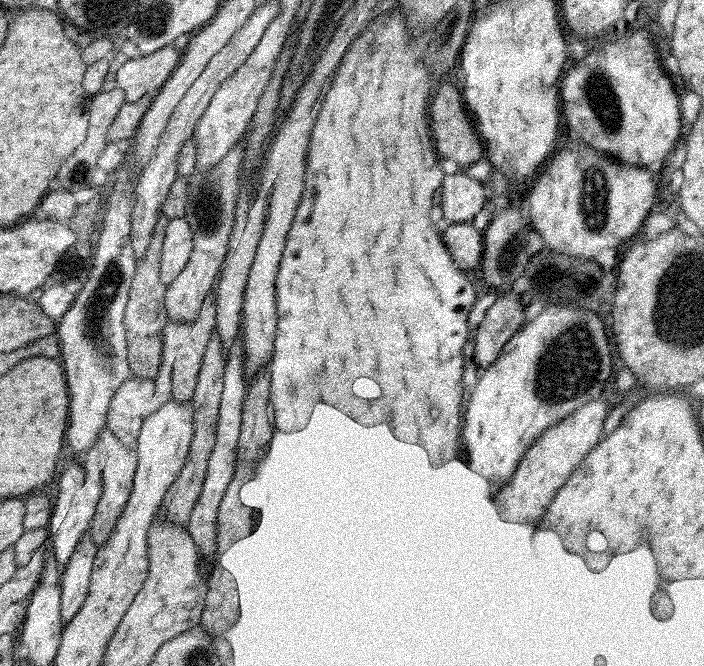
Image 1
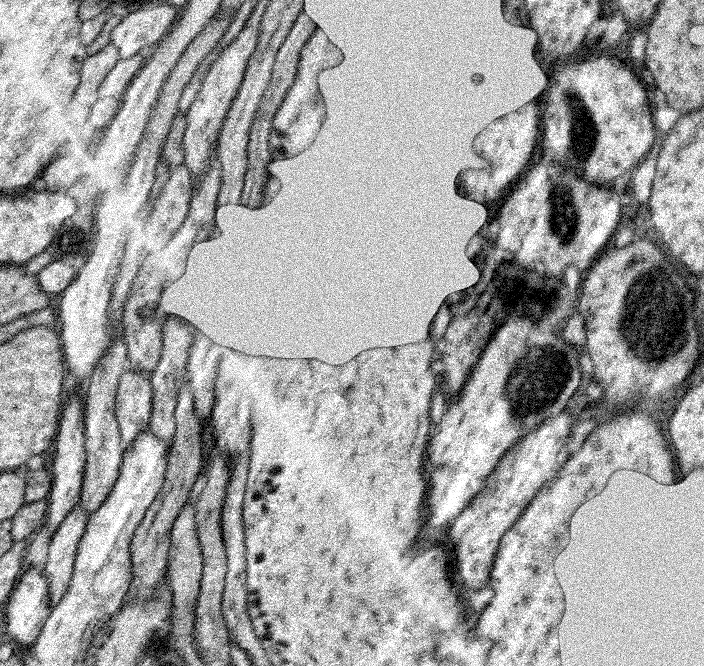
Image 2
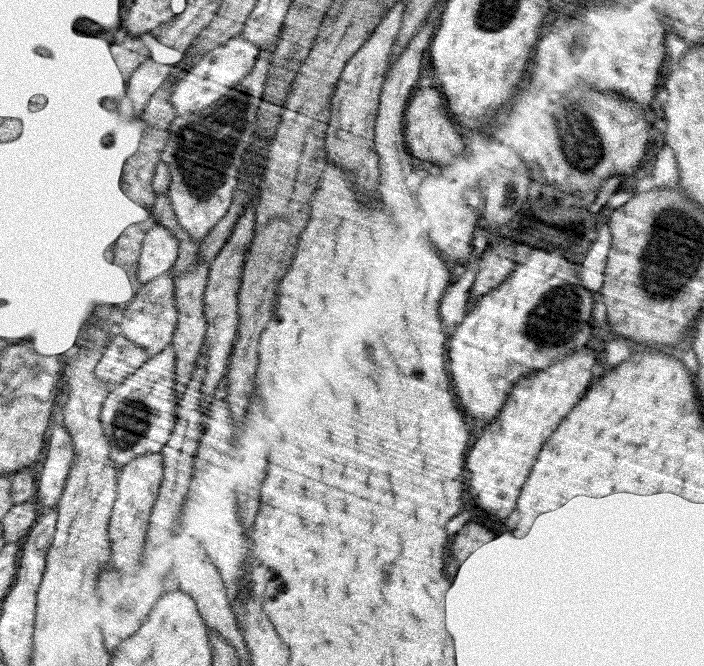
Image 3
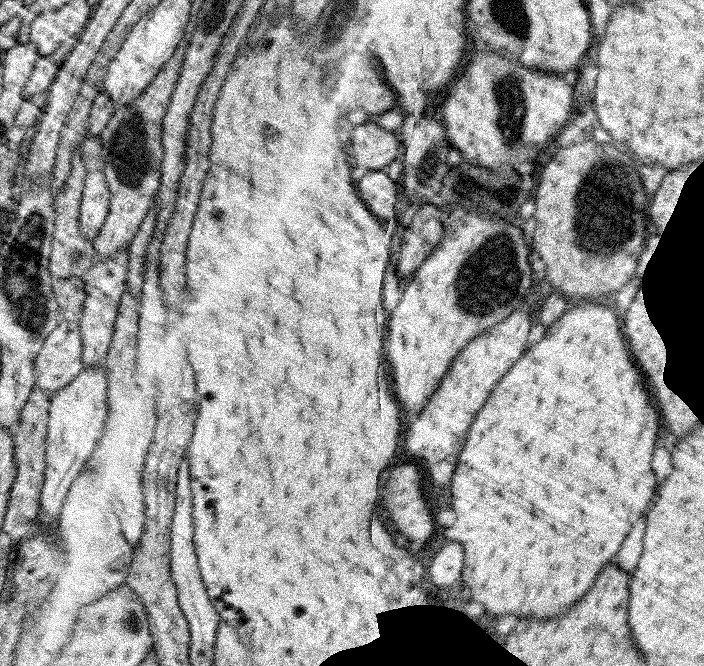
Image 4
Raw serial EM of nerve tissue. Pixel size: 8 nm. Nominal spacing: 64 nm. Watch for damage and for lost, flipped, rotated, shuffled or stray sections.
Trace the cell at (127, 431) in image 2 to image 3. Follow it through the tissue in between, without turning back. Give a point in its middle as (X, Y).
(122, 358)

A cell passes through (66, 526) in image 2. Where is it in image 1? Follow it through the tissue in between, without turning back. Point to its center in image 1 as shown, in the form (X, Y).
(76, 579)

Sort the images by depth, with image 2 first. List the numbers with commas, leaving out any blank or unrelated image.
2, 1, 4, 3

